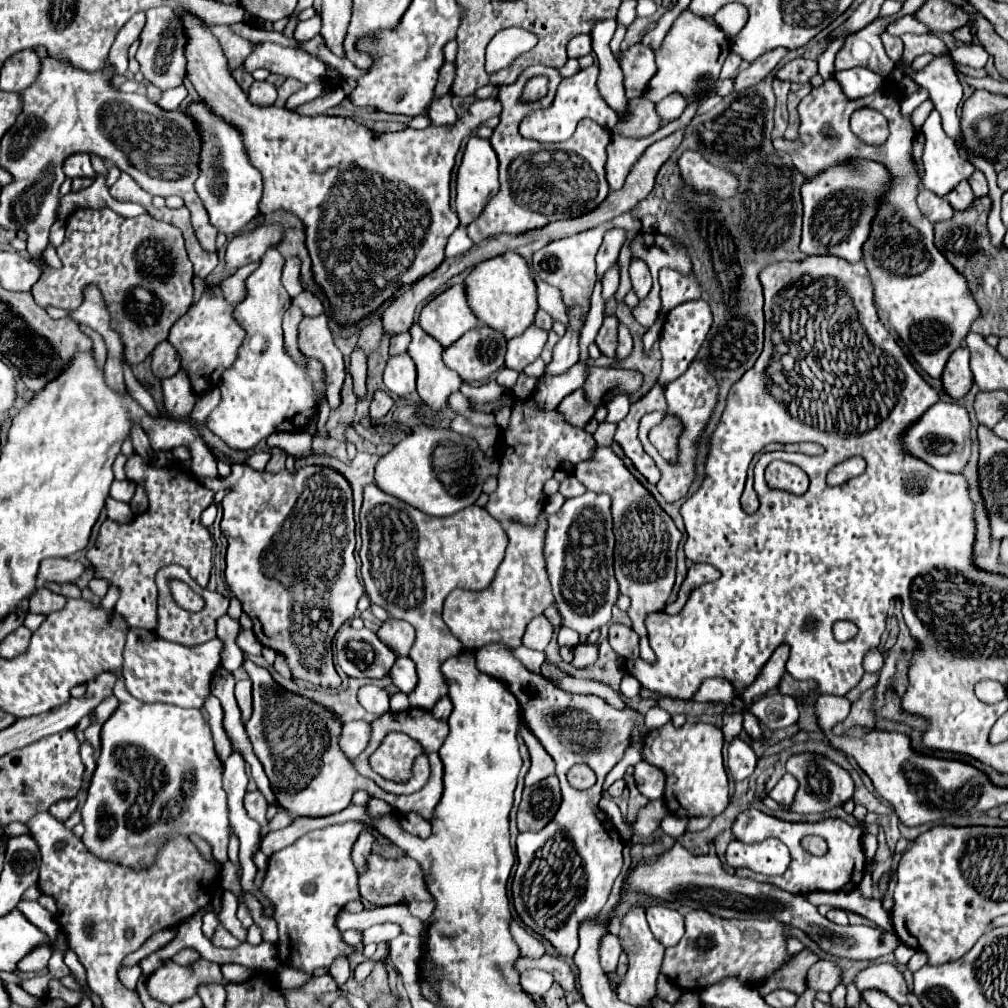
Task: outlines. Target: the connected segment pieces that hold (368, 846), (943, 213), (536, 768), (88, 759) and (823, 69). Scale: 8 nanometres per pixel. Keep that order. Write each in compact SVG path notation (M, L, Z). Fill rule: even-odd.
M366 829L366 831L362 831L362 835L358 837L358 841L356 841L356 845L354 845L354 849L352 849L352 861L354 861L354 865L356 865L356 869L358 869L358 873L364 873L364 857L368 857L368 853L372 851L372 845L374 845L374 831L372 829Z
M920 189L920 193L918 193L918 207L924 213L924 217L930 219L932 223L948 221L954 215L952 205L944 197L938 197L936 193L932 193L928 189Z
M520 727L520 735L528 747L530 753L530 771L526 773L526 785L534 785L536 781L542 781L544 777L548 777L548 773L554 771L554 761L552 757L548 757L546 749L540 745L540 741L536 741L536 737L532 737L532 733L528 733L528 729Z
M85 739L80 744L80 756L81 760L85 766L85 773L84 773L84 783L81 788L81 792L87 793L88 787L90 786L90 781L96 768L96 760L94 758L94 749L92 745Z
M846 33L844 37L834 39L834 43L830 43L828 49L820 55L820 59L818 59L818 73L820 73L824 79L832 79L832 77L834 77L834 55L836 55L836 51L842 49L842 45L844 45L844 41L846 41L848 35L850 35L850 33Z

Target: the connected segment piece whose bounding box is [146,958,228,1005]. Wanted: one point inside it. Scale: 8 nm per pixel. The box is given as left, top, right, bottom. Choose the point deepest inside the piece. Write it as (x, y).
(171, 983)

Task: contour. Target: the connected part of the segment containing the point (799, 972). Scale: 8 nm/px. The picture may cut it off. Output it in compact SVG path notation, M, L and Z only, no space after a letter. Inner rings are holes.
M808 949L794 955L794 961L792 963L788 961L786 969L778 969L778 973L774 973L774 977L770 977L766 983L762 983L758 987L758 993L762 997L766 997L768 993L772 993L776 989L788 989L796 995L802 995L806 991L806 973L816 961L818 961L818 955L814 955Z

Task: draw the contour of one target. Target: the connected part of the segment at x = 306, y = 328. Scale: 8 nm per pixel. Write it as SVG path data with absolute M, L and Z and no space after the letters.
M304 317L300 323L300 333L298 333L298 347L304 355L314 355L316 359L324 361L326 377L328 377L328 405L330 409L338 409L342 403L340 391L346 379L346 369L342 361L342 353L332 341L332 331L328 327L326 317Z

